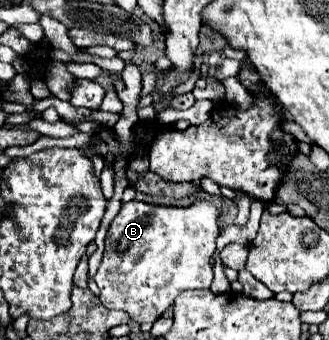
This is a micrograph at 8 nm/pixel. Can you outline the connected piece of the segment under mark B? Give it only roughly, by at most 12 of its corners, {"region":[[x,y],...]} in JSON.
{"region":[[124,202],[100,302],[154,324],[210,288],[218,208]]}

